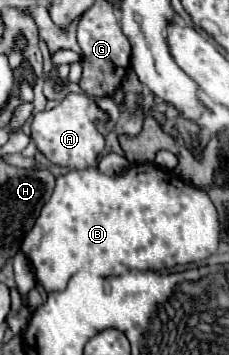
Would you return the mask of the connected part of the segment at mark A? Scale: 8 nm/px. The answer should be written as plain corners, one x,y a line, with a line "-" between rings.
67,94
53,110
43,110
35,114
31,122
31,138
39,152
55,166
83,170
95,166
105,148
103,134
95,128
93,120
105,120
107,116
95,106
95,102
85,94

